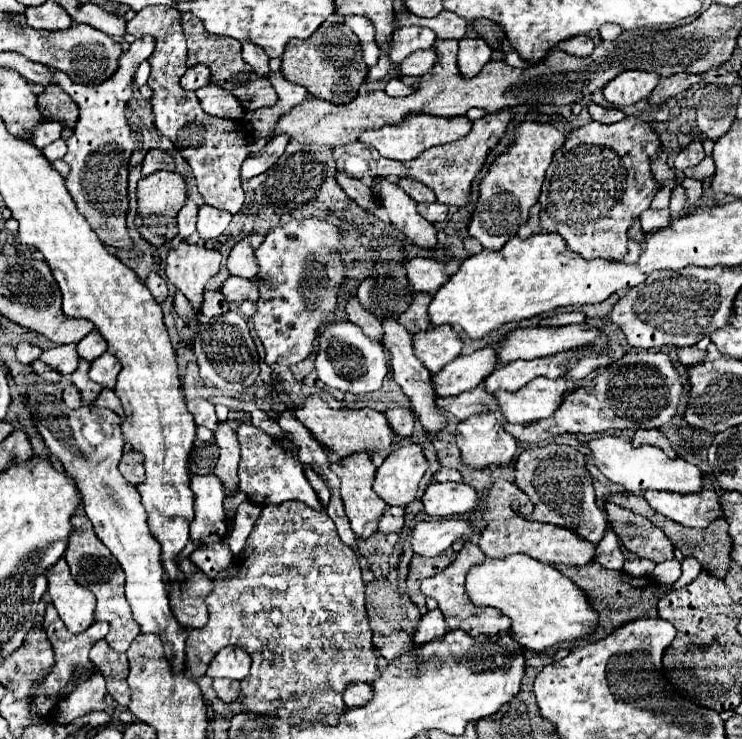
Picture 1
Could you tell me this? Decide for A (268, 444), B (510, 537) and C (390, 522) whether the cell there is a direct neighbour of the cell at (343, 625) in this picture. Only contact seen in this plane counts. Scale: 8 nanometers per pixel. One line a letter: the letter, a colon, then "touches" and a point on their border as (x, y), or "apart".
A: touches (293, 500)
B: apart
C: apart

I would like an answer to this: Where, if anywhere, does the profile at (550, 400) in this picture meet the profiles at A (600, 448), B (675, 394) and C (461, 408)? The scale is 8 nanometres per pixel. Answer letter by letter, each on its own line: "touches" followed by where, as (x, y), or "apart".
A: apart
B: touches (536, 420)
C: touches (496, 403)

